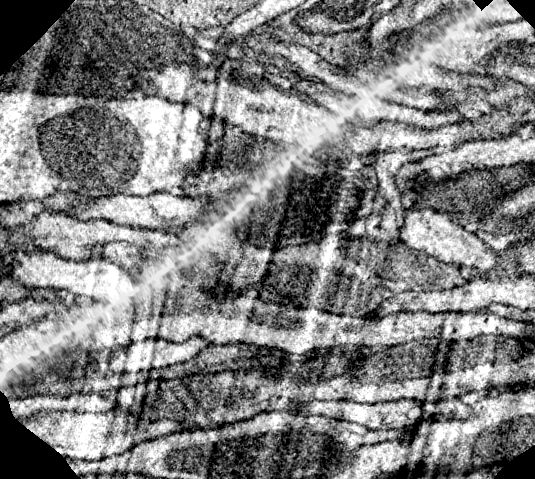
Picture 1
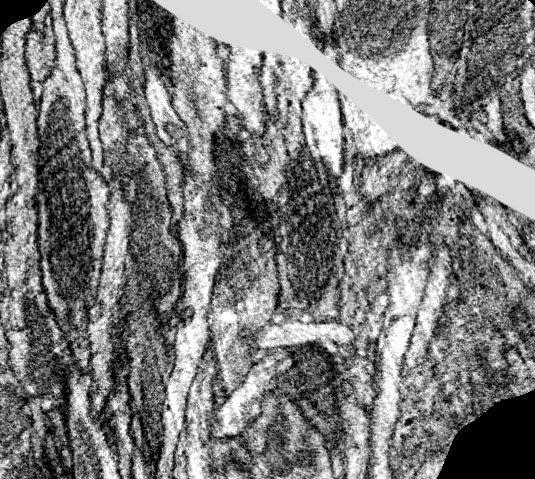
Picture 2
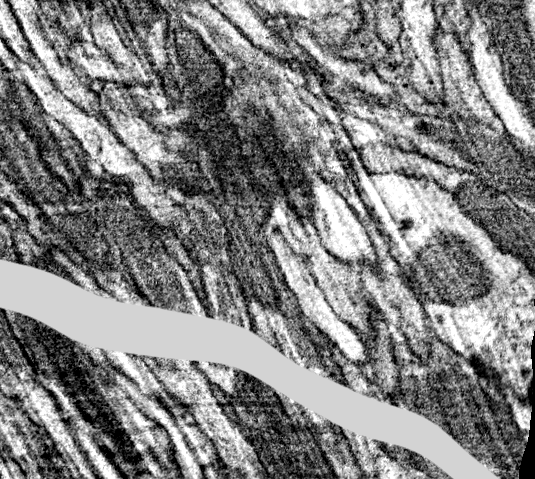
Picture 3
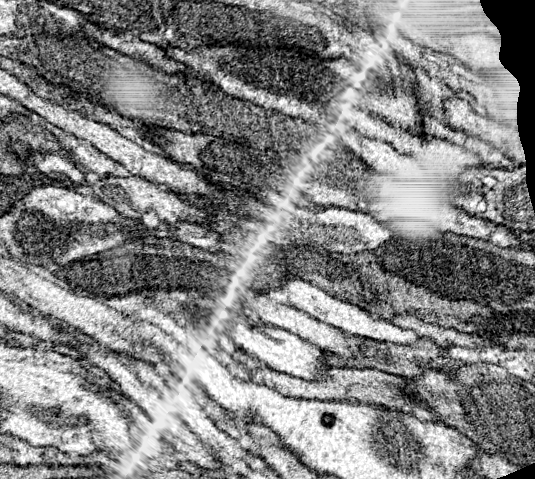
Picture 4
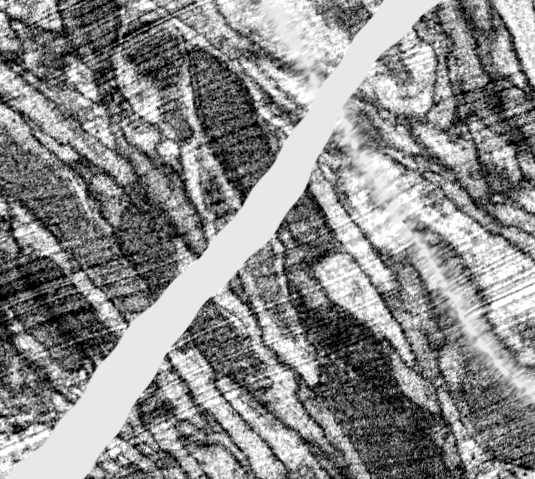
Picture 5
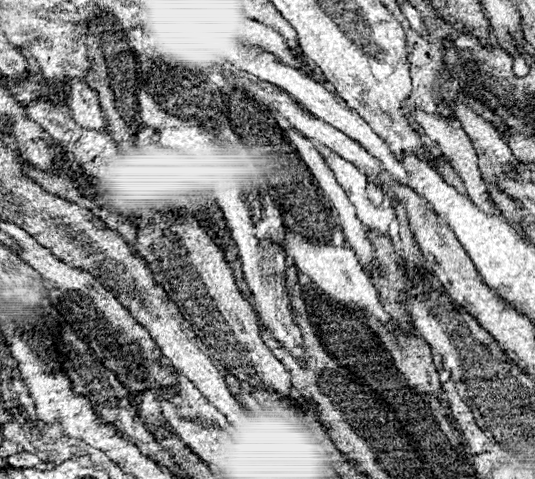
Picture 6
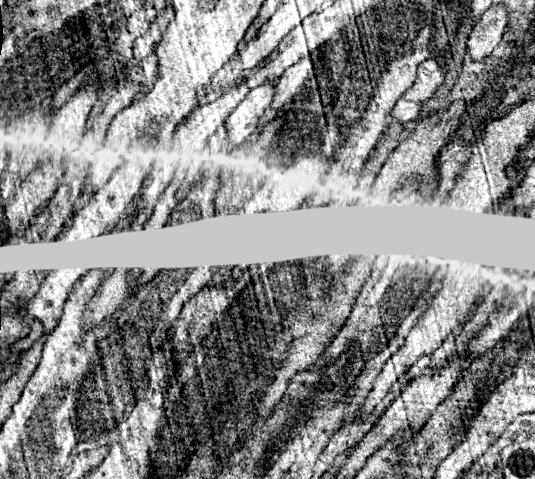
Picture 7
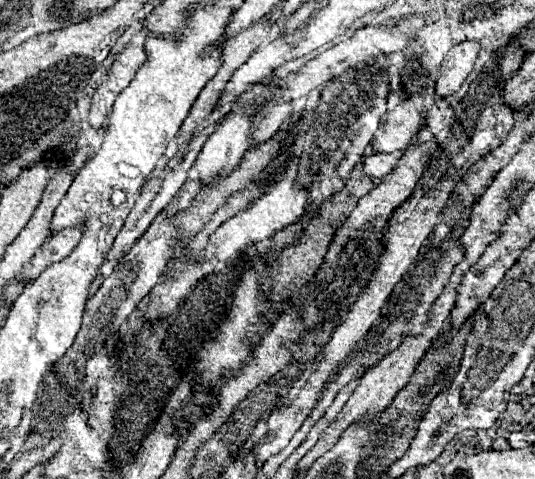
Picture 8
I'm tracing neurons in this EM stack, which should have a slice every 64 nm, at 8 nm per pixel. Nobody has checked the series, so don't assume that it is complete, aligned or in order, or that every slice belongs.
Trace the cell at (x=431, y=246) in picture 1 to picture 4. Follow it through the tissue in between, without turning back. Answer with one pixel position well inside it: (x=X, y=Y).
(x=54, y=165)

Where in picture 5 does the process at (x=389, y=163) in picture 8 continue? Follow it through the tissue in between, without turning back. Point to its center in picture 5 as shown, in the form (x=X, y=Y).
(x=165, y=148)

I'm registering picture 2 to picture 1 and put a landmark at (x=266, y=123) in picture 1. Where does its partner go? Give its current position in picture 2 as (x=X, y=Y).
(x=403, y=223)

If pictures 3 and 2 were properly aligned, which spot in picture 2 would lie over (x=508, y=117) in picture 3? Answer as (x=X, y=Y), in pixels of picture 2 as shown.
(x=526, y=73)

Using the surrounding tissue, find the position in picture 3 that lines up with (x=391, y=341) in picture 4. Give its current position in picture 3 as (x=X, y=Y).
(x=344, y=324)

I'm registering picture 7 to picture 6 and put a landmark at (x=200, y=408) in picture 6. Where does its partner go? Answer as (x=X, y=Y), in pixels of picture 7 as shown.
(x=408, y=392)

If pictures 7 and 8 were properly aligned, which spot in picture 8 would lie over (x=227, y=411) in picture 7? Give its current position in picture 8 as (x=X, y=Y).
(x=166, y=425)

